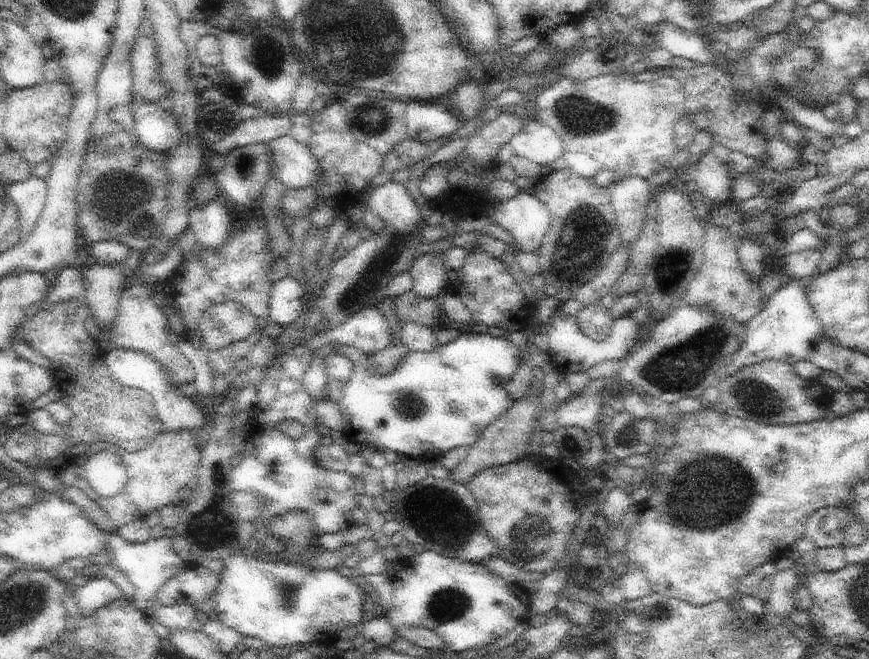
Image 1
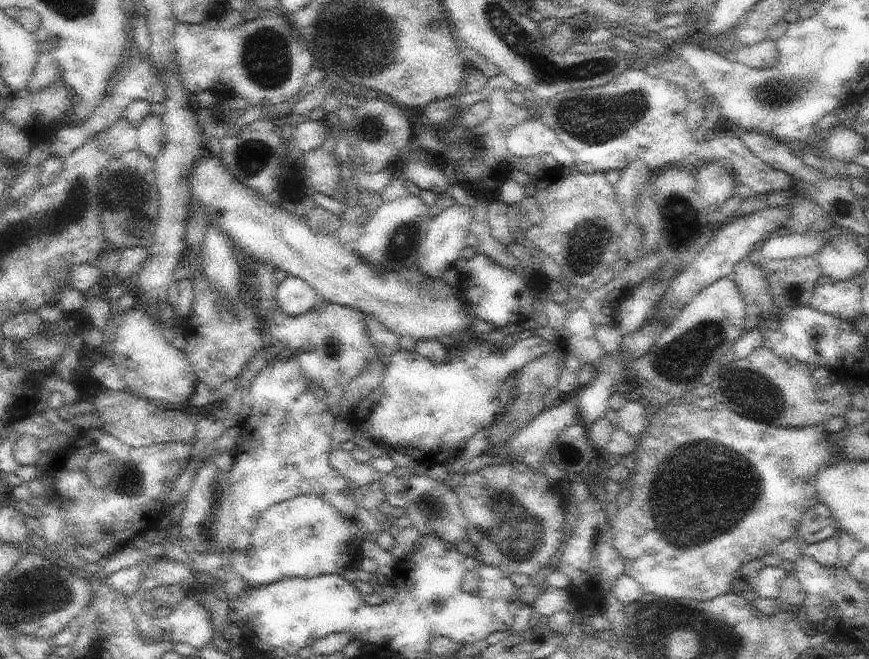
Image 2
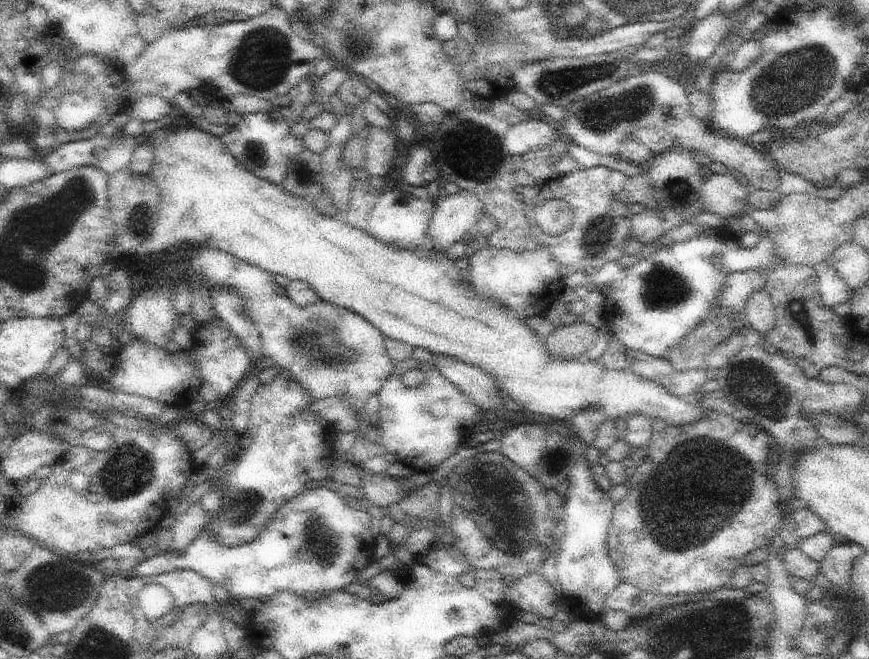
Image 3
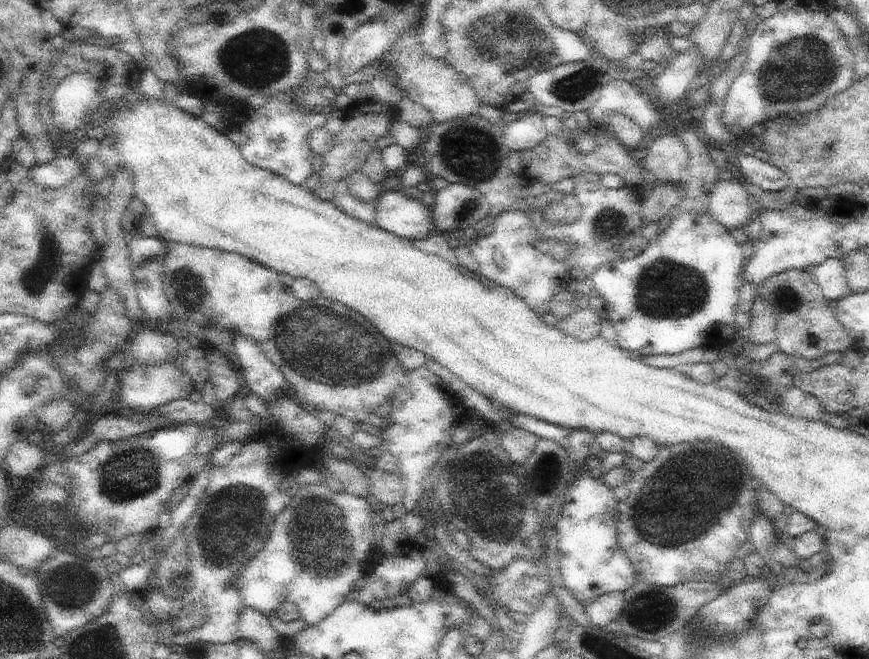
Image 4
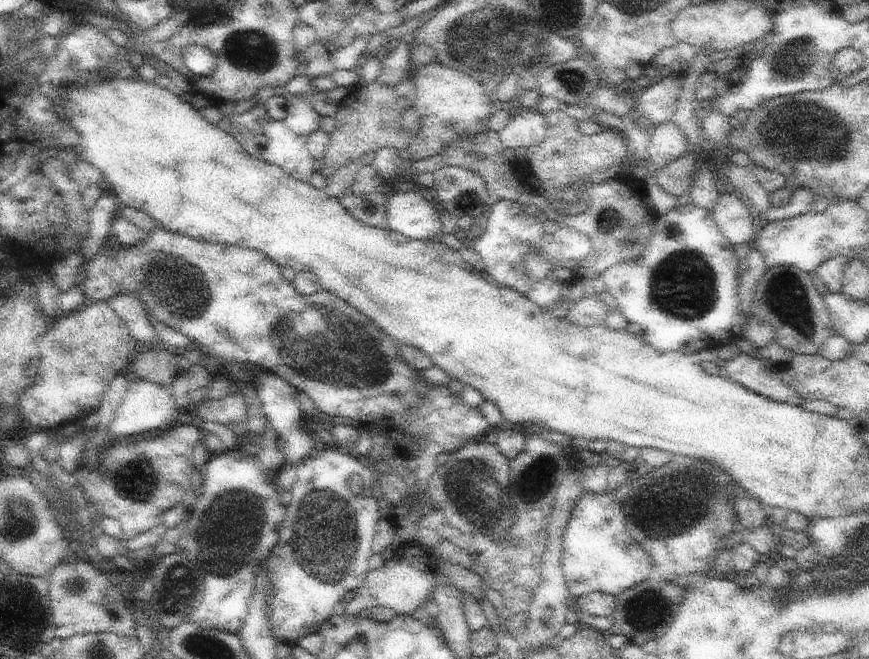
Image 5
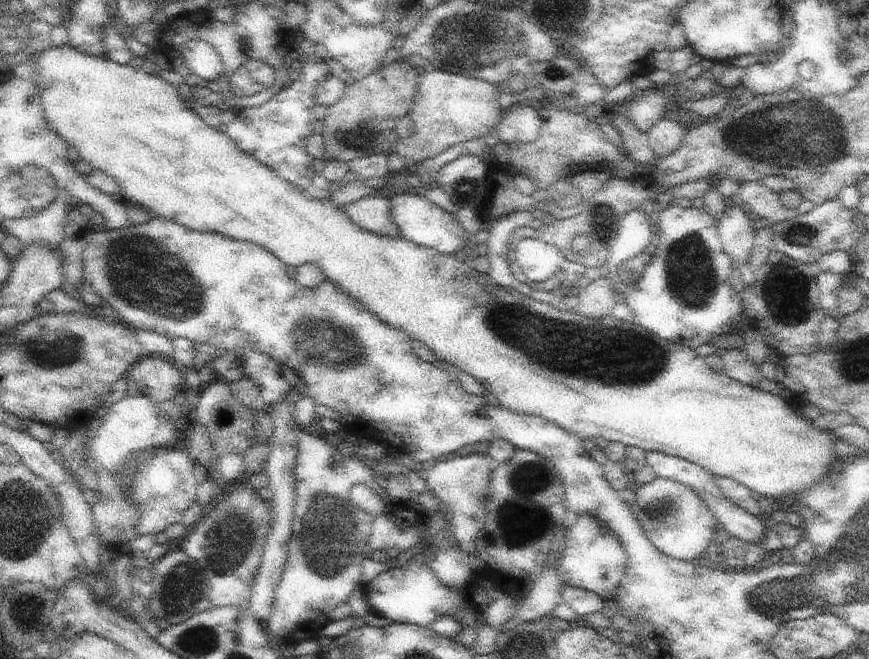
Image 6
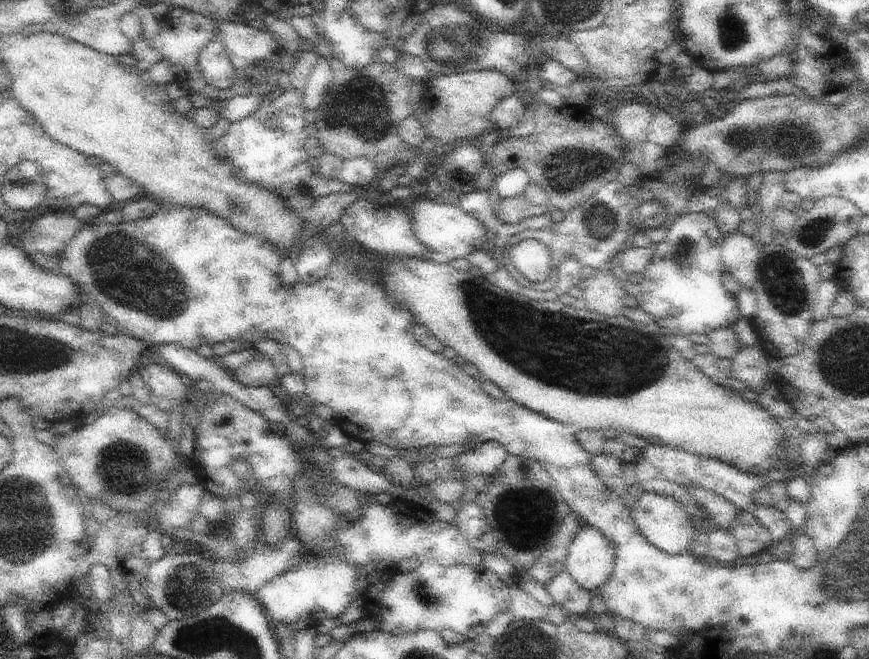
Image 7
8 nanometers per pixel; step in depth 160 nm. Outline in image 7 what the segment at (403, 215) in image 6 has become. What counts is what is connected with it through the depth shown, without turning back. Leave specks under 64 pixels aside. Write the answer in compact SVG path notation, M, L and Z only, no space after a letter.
M422 198L418 202L409 204L408 210L412 214L414 222L414 234L422 240L434 253L446 254L450 260L468 258L473 251L480 250L488 230L482 220L478 220L474 214L466 212L462 206L434 202L433 199Z

